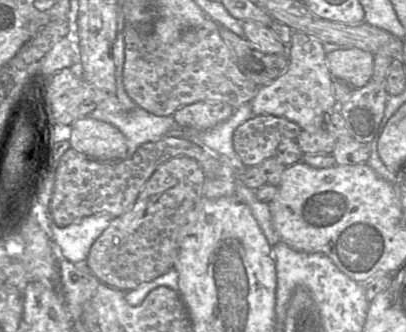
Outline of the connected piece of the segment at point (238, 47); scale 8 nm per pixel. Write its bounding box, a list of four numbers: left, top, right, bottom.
[219,25,287,87]

